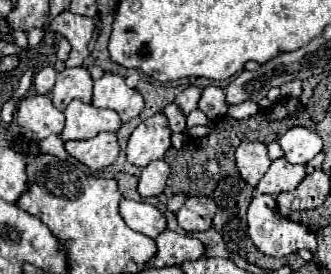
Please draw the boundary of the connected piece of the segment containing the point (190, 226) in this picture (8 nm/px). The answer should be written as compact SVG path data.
M187 197L177 213L179 227L185 231L207 231L213 225L217 203L211 197Z

